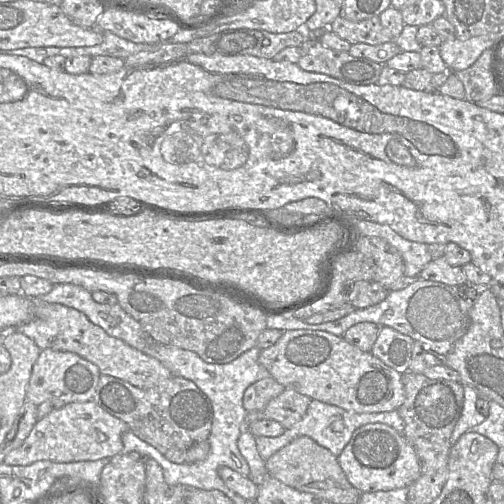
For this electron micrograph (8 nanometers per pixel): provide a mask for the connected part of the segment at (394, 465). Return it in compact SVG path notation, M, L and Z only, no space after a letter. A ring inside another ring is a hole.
M384 423L357 428L338 457L350 484L362 493L409 487L420 476L420 462L403 434Z

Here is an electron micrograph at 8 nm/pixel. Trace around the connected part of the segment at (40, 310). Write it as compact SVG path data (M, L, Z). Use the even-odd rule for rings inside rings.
M32 300L33 317L16 329L31 338L41 350L73 352L95 364L101 374L122 379L138 388L150 388L172 377L171 371L159 360L108 335L84 313L62 304Z

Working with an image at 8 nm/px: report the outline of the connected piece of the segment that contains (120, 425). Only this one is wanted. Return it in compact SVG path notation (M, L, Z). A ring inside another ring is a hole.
M93 400L68 403L37 420L22 445L10 451L3 464L28 466L42 460L69 463L111 458L122 452L122 435L129 430L124 421L109 414Z

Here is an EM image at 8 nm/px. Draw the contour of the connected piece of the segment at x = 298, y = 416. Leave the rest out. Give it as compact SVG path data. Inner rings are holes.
M286 388L280 395L269 401L262 410L246 411L245 427L261 419L272 419L279 422L285 430L289 429L302 419L311 400L310 397L296 390Z

